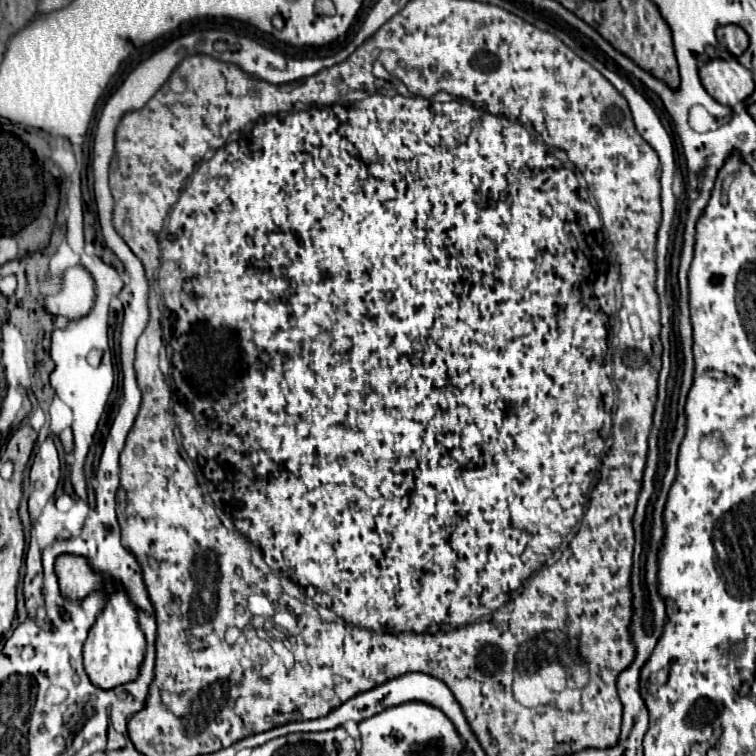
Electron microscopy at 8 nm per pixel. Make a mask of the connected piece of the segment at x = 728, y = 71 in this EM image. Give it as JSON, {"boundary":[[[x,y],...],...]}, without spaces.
{"boundary":[[[736,59],[708,61],[700,69],[700,81],[708,95],[712,95],[718,103],[728,107],[746,101],[754,91],[752,73],[746,67],[742,67]]]}

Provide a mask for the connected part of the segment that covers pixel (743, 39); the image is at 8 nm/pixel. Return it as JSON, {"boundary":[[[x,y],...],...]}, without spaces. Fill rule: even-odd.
{"boundary":[[[738,25],[720,26],[716,30],[716,37],[734,57],[740,57],[748,49],[748,35]]]}

